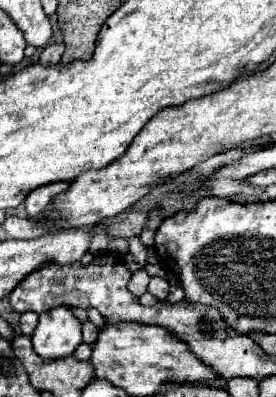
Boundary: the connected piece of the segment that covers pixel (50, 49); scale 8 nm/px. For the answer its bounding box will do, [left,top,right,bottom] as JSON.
[39,43,65,65]

